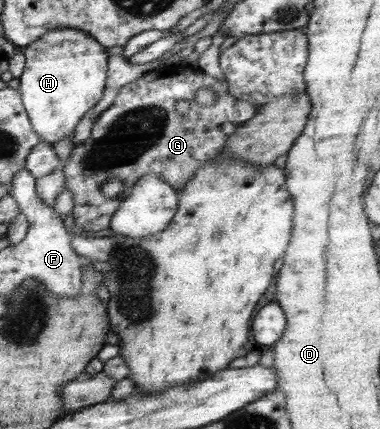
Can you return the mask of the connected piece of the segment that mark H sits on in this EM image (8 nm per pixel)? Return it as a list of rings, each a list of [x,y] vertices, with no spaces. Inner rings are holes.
[[[61,27],[47,31],[34,43],[21,48],[25,55],[25,70],[20,75],[19,90],[23,106],[31,117],[32,128],[40,135],[42,142],[50,145],[68,139],[74,134],[80,120],[92,111],[101,99],[107,85],[108,50],[85,31],[73,27]]]

